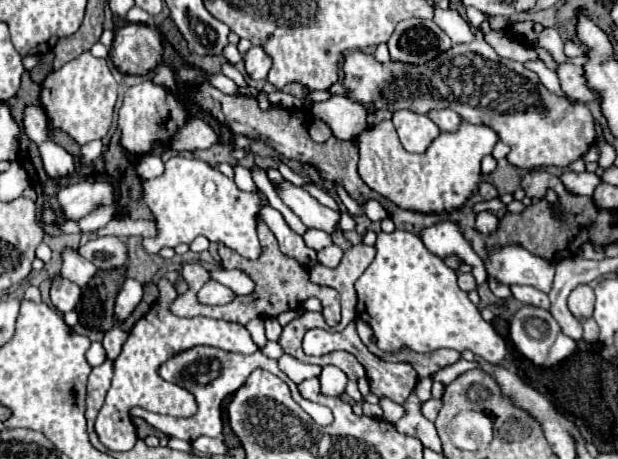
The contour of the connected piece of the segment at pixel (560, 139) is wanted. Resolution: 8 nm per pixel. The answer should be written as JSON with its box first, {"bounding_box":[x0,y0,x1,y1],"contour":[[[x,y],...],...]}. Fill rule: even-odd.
{"bounding_box":[343,32,597,170],"contour":[[[475,32],[475,38],[471,42],[455,44],[451,50],[443,52],[443,56],[431,60],[431,64],[421,64],[421,66],[395,64],[395,62],[381,64],[373,56],[367,56],[357,50],[345,58],[343,86],[349,90],[351,98],[355,102],[361,102],[363,106],[373,102],[375,108],[379,110],[389,110],[389,112],[411,110],[419,114],[427,114],[431,108],[451,108],[471,124],[487,124],[499,134],[499,140],[511,148],[507,160],[523,170],[543,168],[543,166],[567,168],[571,162],[583,158],[583,154],[597,142],[595,120],[585,104],[549,92],[541,84],[539,76],[527,70],[521,62],[505,60],[497,56],[497,52],[483,40],[481,32]]]}

